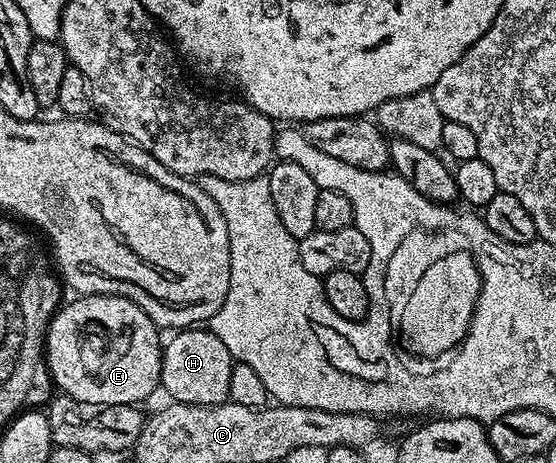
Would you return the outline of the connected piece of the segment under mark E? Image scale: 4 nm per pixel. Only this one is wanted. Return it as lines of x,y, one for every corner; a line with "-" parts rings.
82,295
67,303
50,319
47,332
47,362
52,386
71,396
79,405
94,403
97,409
142,404
161,381
163,338
157,324
143,313
143,309
139,309
139,305
118,295

